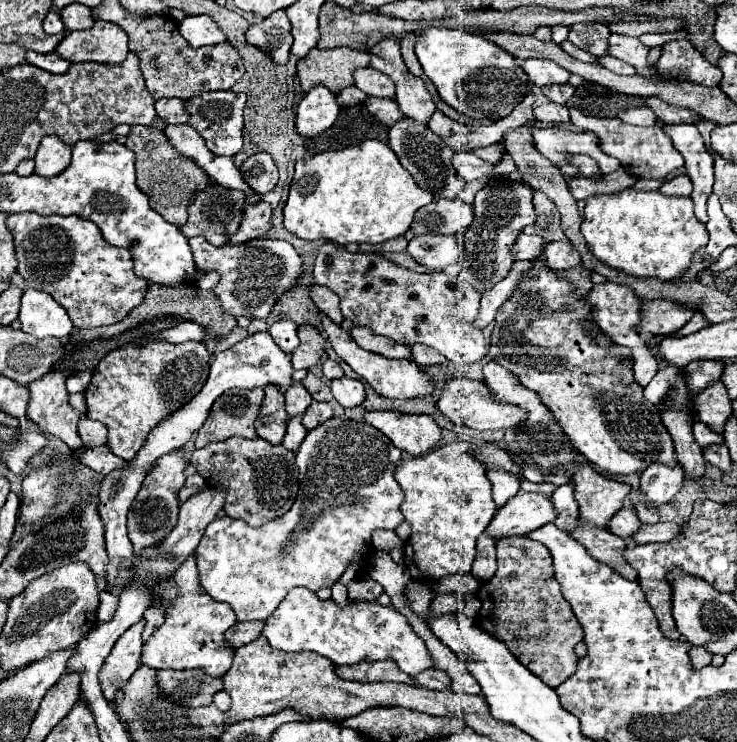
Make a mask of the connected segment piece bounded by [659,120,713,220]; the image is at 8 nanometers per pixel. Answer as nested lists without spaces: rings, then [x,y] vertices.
[[[659,120],[659,126],[665,130],[665,134],[673,140],[673,146],[681,152],[685,158],[687,176],[693,182],[693,194],[691,200],[695,204],[695,216],[699,220],[707,220],[707,196],[711,194],[713,186],[713,156],[707,152],[703,138],[695,124],[675,124],[667,126]]]

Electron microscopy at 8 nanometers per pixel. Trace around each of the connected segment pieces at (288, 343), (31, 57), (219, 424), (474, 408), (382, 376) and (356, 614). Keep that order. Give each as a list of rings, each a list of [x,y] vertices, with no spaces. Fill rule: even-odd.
[[[283,318],[277,320],[271,328],[269,334],[273,338],[273,342],[285,352],[285,354],[293,354],[293,350],[299,346],[299,338],[297,338],[297,324]]]
[[[27,52],[27,62],[41,68],[41,70],[51,72],[51,74],[65,74],[67,72],[67,60],[59,58],[55,52],[49,52],[49,54]]]
[[[227,390],[221,394],[205,424],[197,432],[195,446],[203,448],[209,442],[221,442],[231,436],[255,438],[255,420],[263,402],[263,390]]]
[[[453,378],[447,382],[447,386],[441,392],[441,398],[437,400],[437,410],[441,414],[445,414],[449,420],[453,420],[455,424],[465,424],[469,428],[475,430],[501,430],[501,428],[513,428],[517,426],[521,420],[525,420],[525,410],[513,404],[505,404],[499,400],[493,400],[489,394],[489,388],[481,382],[481,380],[473,380],[473,378]]]
[[[319,312],[319,318],[321,318],[323,330],[325,330],[325,334],[327,334],[327,338],[329,338],[335,354],[341,360],[345,360],[363,380],[367,380],[375,388],[377,394],[387,396],[387,398],[419,398],[419,396],[431,394],[433,382],[421,370],[421,366],[417,366],[415,362],[409,362],[409,360],[389,360],[385,356],[367,352],[367,350],[363,350],[363,348],[359,348],[355,344],[355,340],[351,338],[351,334],[343,326],[337,326],[335,322],[329,322],[329,318],[325,318],[325,314],[321,314],[321,312]]]
[[[293,588],[265,624],[265,638],[277,650],[285,652],[317,652],[329,658],[335,666],[359,664],[363,660],[395,660],[399,668],[415,676],[431,668],[431,658],[425,642],[413,632],[405,616],[397,616],[391,606],[375,602],[347,602],[345,608],[333,600],[319,600],[311,590]]]

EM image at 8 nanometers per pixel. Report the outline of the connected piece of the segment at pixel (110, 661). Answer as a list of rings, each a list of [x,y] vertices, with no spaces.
[[[139,620],[133,628],[125,630],[121,638],[115,642],[111,654],[103,662],[99,670],[99,682],[103,688],[103,696],[111,702],[117,692],[129,682],[133,672],[139,668],[143,638],[141,632],[145,628],[145,620]]]

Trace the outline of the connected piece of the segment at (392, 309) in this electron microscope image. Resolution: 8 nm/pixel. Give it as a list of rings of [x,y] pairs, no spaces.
[[[325,242],[317,254],[313,278],[315,284],[331,288],[341,298],[347,328],[365,326],[405,346],[425,344],[455,364],[471,364],[487,356],[483,330],[473,326],[479,314],[481,292],[465,286],[457,276],[447,276],[445,272],[419,274],[381,254],[351,254],[343,246]]]

